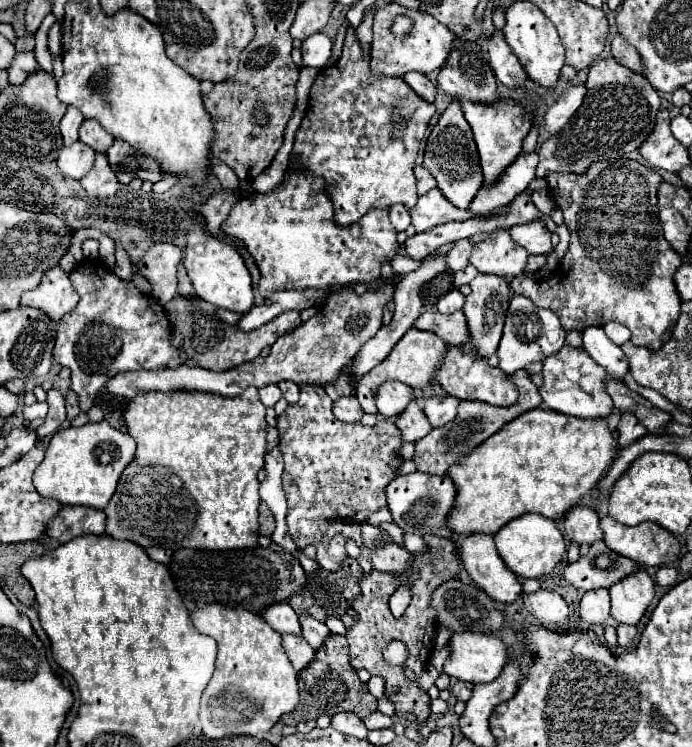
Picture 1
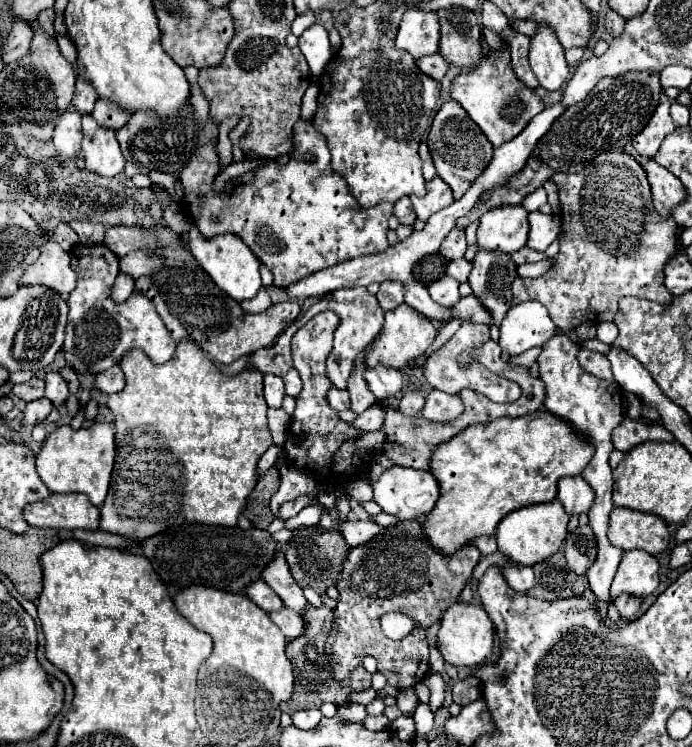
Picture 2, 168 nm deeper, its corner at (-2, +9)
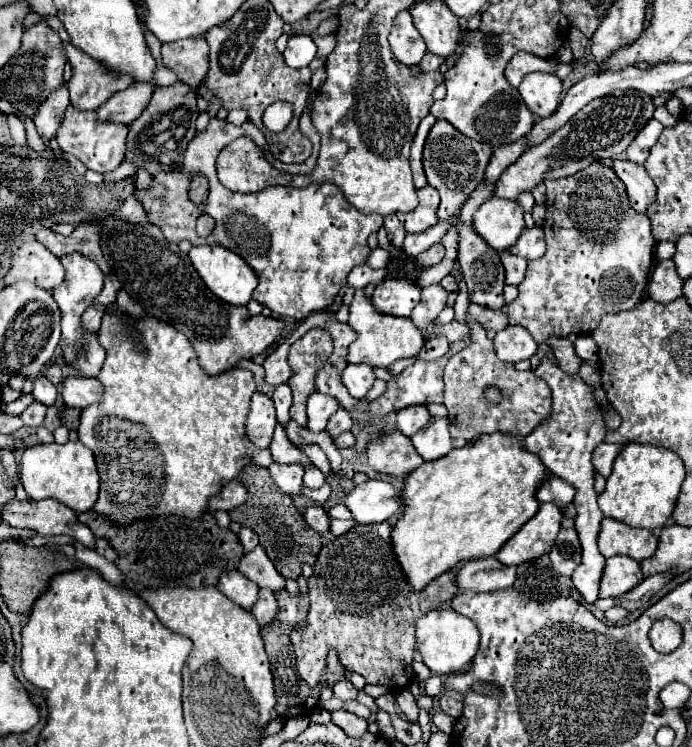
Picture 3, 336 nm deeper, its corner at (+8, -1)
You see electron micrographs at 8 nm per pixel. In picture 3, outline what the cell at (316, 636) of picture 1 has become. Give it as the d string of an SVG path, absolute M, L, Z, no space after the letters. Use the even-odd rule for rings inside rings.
M255 547L253 551L245 553L239 561L237 567L247 579L251 579L253 583L257 583L259 587L267 587L271 591L279 591L285 589L285 579L277 573L277 569L273 567L273 563L269 561L269 557L265 555L263 547Z

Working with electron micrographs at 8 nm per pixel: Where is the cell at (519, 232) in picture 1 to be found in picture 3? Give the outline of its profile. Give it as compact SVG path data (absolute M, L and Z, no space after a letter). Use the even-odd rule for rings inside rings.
M533 227L533 229L525 229L521 233L521 237L517 239L517 243L509 249L513 255L525 257L525 259L539 259L545 255L545 237L543 237L543 229L541 227Z

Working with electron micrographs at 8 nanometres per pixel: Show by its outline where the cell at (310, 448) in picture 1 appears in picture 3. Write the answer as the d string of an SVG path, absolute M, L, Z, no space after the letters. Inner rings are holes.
M311 329L303 339L291 345L289 365L295 371L289 379L289 387L293 391L291 419L299 425L307 423L307 397L315 393L315 373L325 365L327 357L331 355L331 349L331 335L323 329Z

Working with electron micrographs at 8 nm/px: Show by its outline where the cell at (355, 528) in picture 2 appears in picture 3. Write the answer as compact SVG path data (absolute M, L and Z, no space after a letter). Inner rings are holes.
M307 505L303 517L309 523L309 527L313 527L317 533L321 533L321 535L329 533L329 517L321 505Z

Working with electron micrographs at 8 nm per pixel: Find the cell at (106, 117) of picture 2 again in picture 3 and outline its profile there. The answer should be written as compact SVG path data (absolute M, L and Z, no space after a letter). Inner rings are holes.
M133 83L133 87L115 93L105 105L101 105L97 109L97 119L123 125L133 123L133 119L137 119L149 105L153 89L153 83Z

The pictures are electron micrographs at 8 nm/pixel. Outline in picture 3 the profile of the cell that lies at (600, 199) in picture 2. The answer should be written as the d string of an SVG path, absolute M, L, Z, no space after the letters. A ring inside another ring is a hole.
M591 163L587 169L565 179L545 179L547 185L547 217L543 223L547 255L529 261L525 281L517 287L519 295L503 311L509 323L525 327L537 343L543 343L549 335L567 337L569 333L591 335L605 313L621 313L641 303L647 277L653 263L655 239L651 235L651 223L647 215L633 211L625 185L603 163Z

